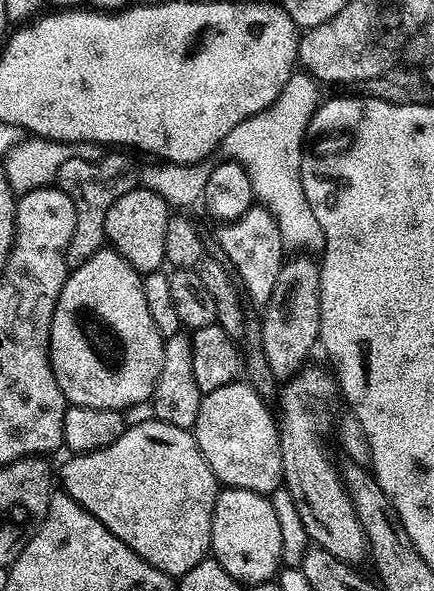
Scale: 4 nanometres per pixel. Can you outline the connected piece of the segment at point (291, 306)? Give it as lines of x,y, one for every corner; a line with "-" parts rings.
297,254
286,259
279,270
279,278
275,282
275,290
271,298
263,305
265,317
261,320
261,352
265,355
265,364
269,372
278,382
285,382
306,366
310,359
309,351
318,347
321,338
321,266
312,255

